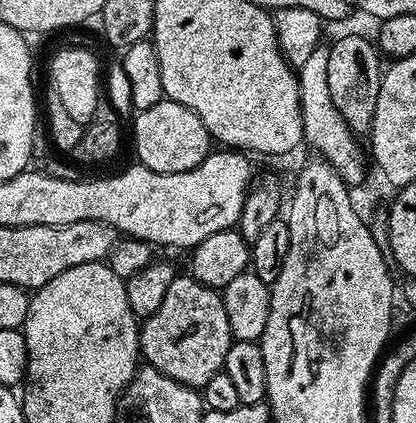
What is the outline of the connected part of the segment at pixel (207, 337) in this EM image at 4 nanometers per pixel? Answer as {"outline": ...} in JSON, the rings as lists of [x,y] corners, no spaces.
{"outline":[[[191,274],[174,275],[171,287],[163,298],[159,310],[155,314],[144,317],[140,325],[141,356],[148,367],[167,374],[167,378],[175,378],[175,382],[185,384],[189,388],[202,389],[216,372],[222,371],[227,358],[227,350],[233,345],[231,326],[227,326],[227,310],[223,310],[223,298],[218,289],[199,282]]]}

